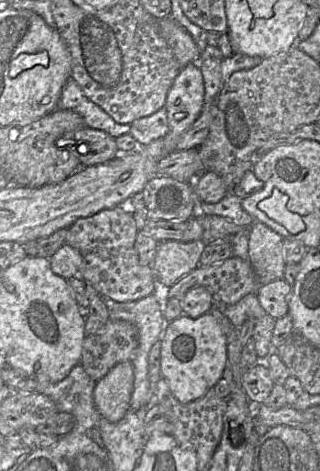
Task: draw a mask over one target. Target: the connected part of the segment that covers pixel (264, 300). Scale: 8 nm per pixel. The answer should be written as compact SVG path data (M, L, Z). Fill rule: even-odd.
M284 278L261 285L255 295L263 309L274 319L288 314L292 286Z

